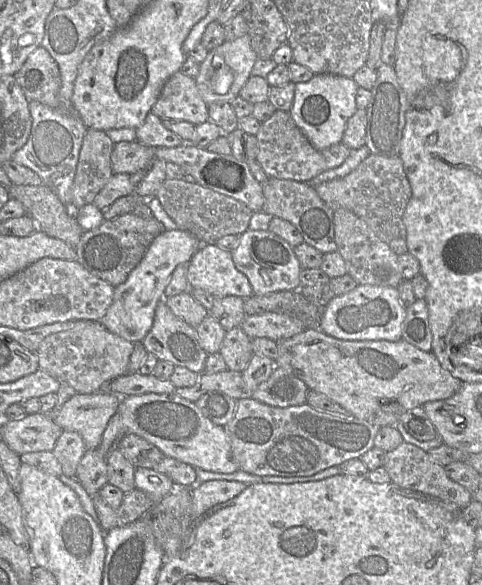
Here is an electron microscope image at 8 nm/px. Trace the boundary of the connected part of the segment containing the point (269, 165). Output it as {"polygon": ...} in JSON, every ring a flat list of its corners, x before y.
{"polygon":[[276,110,270,118,261,123,255,137,258,142,256,161,268,178,308,182,327,169,321,151,310,143,288,111]]}

